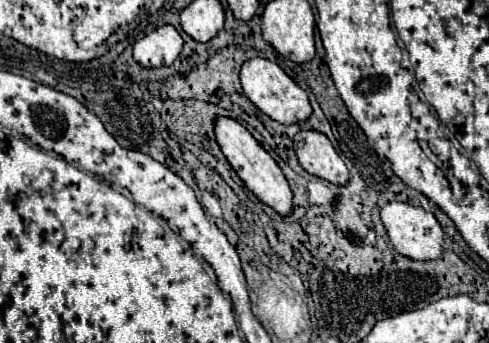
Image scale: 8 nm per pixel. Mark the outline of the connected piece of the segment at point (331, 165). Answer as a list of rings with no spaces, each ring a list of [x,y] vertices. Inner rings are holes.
[[[300,130],[294,136],[294,152],[300,166],[318,178],[332,184],[348,182],[348,168],[336,154],[330,140],[318,130]]]

